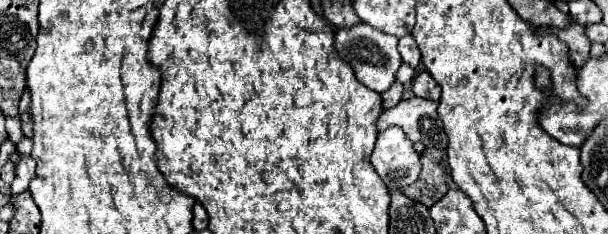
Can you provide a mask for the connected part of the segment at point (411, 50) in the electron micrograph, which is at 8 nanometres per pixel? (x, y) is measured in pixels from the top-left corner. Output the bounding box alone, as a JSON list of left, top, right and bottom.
[398,35,420,67]

